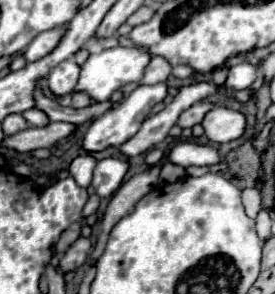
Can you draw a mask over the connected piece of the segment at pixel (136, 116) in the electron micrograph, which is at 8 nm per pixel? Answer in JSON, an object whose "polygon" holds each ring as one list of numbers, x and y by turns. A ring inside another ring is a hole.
{"polygon":[[156,83,156,85,136,85,120,103,116,103,110,111,106,111,102,117,94,119,86,137,84,137,84,149,88,153,102,151,106,147,118,147,124,141,128,141,142,125,142,121,150,115,152,107,162,103,164,97,168,95,168,85,166,83]]}

